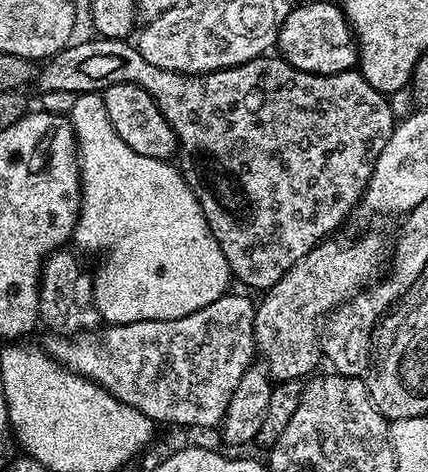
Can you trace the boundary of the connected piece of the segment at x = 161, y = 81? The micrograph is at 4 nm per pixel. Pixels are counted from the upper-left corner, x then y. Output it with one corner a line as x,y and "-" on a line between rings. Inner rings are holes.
93,38
86,39
83,43
71,42
63,51
58,51
45,60
36,75
37,90
43,92
60,89
64,93
72,93
77,96
79,93
98,93
103,90
104,85
120,82
134,83
140,89
146,90
152,101
159,107
160,113
163,114
168,125
174,130
178,154
176,166
182,172
186,184
194,190
194,195
198,199
198,204
204,213
210,232
216,237
216,241
228,261
231,276
237,282
239,279
246,287
255,287
258,293
265,292
266,288
276,285
276,281
280,281
280,277
284,277
284,273
288,273
288,269
292,269
292,265
296,265
296,261
300,261
300,257
304,257
304,253
308,253
316,244
323,242
327,237
333,236
337,232
334,230
345,221
346,214
353,207
355,210
359,206
361,197
366,192
368,181
372,177
376,157
380,157
380,153
384,153
384,145
388,145
388,137
392,137
396,126
389,98
382,92
372,89
372,85
368,85
362,72
357,69
341,71
335,75
313,75
296,70
287,59
259,57
235,67
225,67
219,71
205,71
202,75
189,75
183,71
160,69
160,65
152,65
152,61
144,61
137,46
126,39

